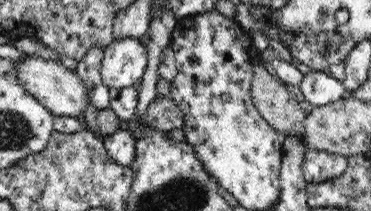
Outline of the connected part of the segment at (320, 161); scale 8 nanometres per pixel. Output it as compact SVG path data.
M307 150L301 170L308 183L320 183L340 177L348 169L348 157L341 154Z

